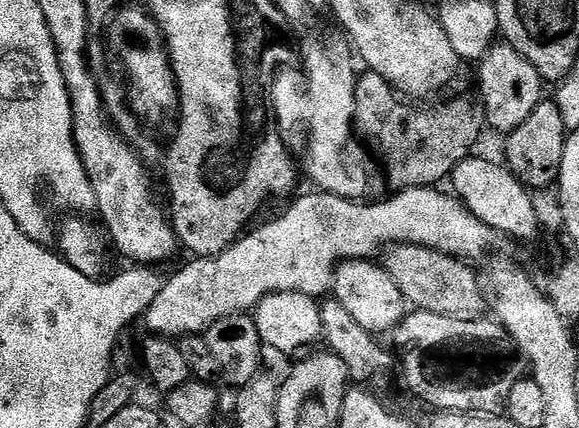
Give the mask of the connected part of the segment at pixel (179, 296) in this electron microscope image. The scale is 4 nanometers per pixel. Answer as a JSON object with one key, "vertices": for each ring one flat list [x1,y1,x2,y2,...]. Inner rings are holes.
{"vertices":[[435,187,396,190,392,199,383,199,380,203,346,199,320,190,316,190,314,194,303,195,300,199,292,198,292,203,284,209,283,215,277,216,272,223,248,230,232,247,219,255,204,259,192,258,192,263,185,264,172,279,170,276,164,282,161,293,157,293,157,301,153,301,153,305,147,310,145,322,151,330,148,332,159,337,203,335,217,321,228,319,231,315,254,312,266,295,299,291,302,295,312,297,326,296,334,288,335,268,339,264,348,259,374,260,384,249,394,247,397,243,425,245,457,259,476,261,497,240,495,230,475,217,454,194,442,195]]}

